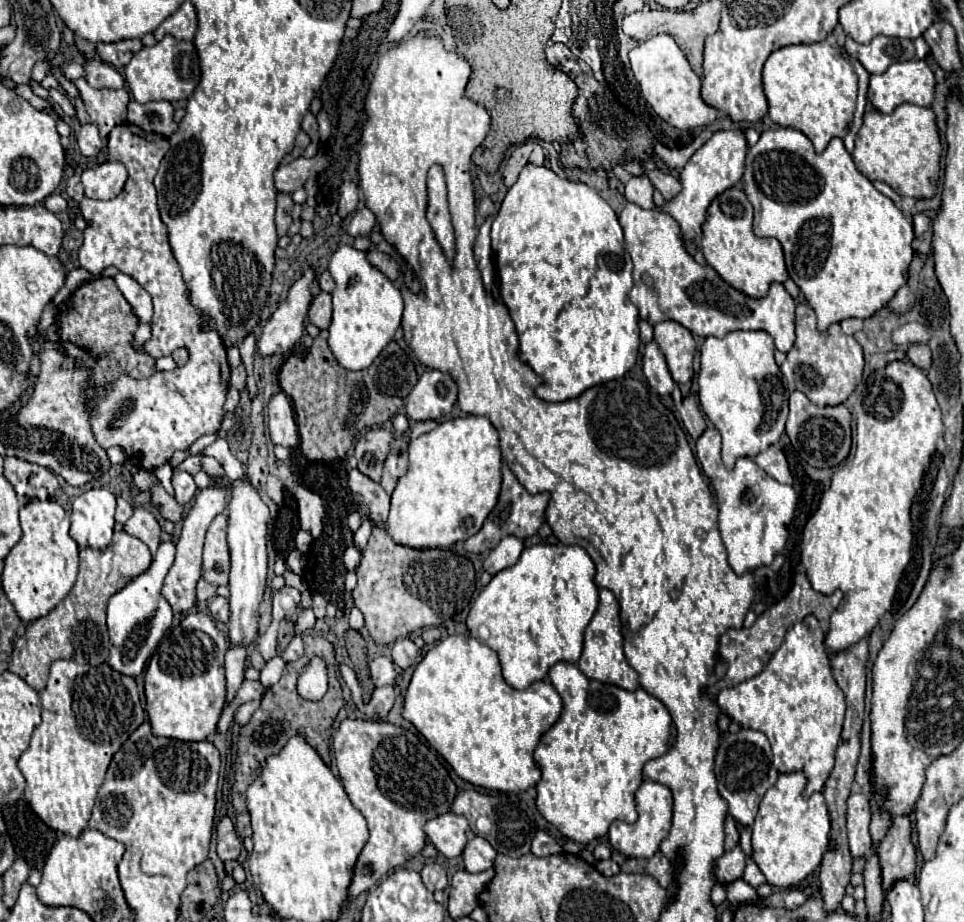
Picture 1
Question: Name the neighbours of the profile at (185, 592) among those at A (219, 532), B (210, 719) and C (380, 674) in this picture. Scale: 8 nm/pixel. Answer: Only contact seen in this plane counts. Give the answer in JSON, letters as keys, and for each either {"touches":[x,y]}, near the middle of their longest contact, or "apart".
{"A":{"touches":[204,540]},"B":{"touches":[188,612]},"C":"apart"}

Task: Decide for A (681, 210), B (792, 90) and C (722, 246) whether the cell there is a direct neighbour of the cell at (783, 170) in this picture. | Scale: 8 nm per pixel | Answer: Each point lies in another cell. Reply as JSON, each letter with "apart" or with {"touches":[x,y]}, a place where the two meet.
{"A":{"touches":[744,163]},"B":{"touches":[809,138]},"C":{"touches":[765,236]}}

